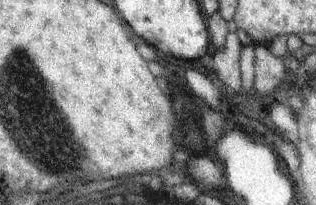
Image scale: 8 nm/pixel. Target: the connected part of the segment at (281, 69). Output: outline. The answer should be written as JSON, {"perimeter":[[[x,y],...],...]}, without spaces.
{"perimeter":[[[254,44],[255,51],[255,87],[261,97],[269,95],[286,78],[284,60],[270,53],[268,46]]]}

